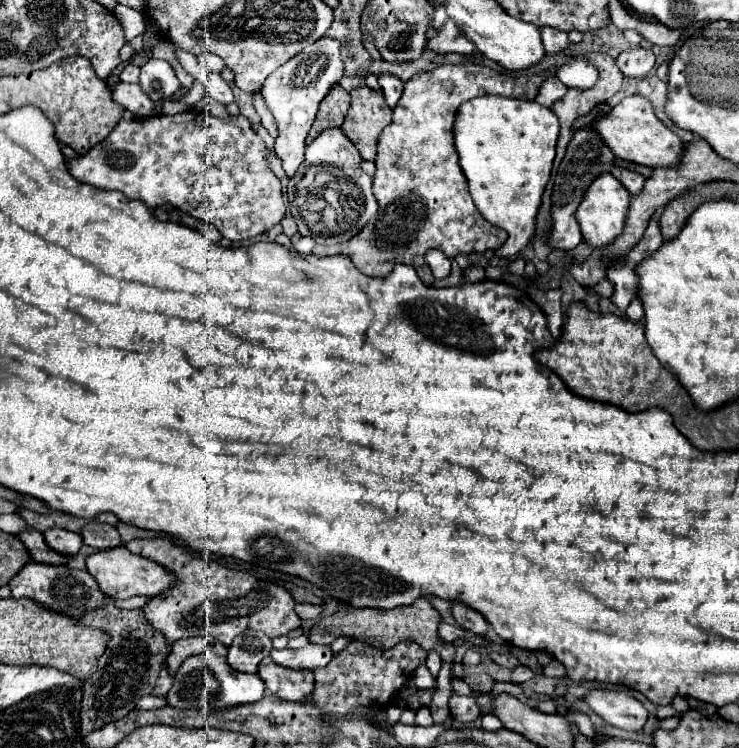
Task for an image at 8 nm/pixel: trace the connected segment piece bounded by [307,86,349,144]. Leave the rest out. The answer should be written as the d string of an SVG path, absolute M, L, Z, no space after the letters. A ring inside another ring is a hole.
M333 86L319 106L315 124L307 136L307 144L311 144L323 130L329 130L331 126L341 126L347 110L349 110L349 92L345 92L341 86Z

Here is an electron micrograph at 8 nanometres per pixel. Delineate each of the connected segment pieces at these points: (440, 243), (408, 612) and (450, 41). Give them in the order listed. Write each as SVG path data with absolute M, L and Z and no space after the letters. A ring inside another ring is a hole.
M443 64L431 72L415 74L411 80L405 82L403 96L393 108L391 124L385 126L377 138L377 158L375 158L377 172L373 176L373 196L379 202L377 218L367 222L367 226L359 234L355 234L351 240L337 246L319 244L313 248L313 254L315 256L337 256L337 254L347 256L355 264L355 268L363 272L365 276L387 276L395 264L409 264L417 270L423 282L435 282L425 262L427 250L435 248L435 250L441 250L447 258L455 258L459 254L475 254L475 252L481 254L481 252L497 250L499 246L503 246L507 238L499 238L499 230L491 226L479 214L479 210L475 208L471 200L467 180L459 166L459 156L453 144L453 120L455 120L457 108L475 96L495 94L495 96L505 96L505 98L535 100L541 82L555 74L557 74L555 68L549 68L547 72L533 74L533 76L505 76L487 66L475 66L475 64Z
M419 598L413 606L401 606L401 608L393 608L393 610L357 610L357 608L341 608L331 616L325 616L319 624L315 624L309 630L309 642L311 644L323 644L329 646L335 638L339 636L347 636L351 640L359 640L359 642L367 642L369 646L375 648L391 648L403 640L413 640L419 646L423 646L425 650L447 650L453 646L445 644L439 640L437 636L437 626L439 626L439 612L425 600Z
M447 18L441 28L437 28L437 36L429 40L429 46L437 54L447 54L447 52L473 54L475 52L475 44L467 42L467 36L459 30L459 26L455 26L455 22L451 22L451 18Z

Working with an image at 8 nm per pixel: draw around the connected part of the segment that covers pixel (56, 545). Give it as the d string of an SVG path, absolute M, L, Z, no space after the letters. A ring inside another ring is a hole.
M51 528L45 532L45 542L51 550L63 554L63 556L75 556L83 544L81 536L75 532L67 532L61 528Z

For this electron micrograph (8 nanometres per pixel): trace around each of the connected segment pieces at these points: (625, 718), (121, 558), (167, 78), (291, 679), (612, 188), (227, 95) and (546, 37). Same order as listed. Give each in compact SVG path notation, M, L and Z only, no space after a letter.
M591 690L585 702L611 726L627 732L641 732L649 712L639 700L619 690Z
M125 546L113 548L113 550L101 550L91 554L87 560L87 570L97 578L101 590L111 598L131 598L131 596L157 596L165 588L173 584L173 576L167 574L163 566L157 562L151 562L143 556L131 554Z
M151 58L145 66L141 66L139 86L153 102L167 100L181 88L171 64L155 58Z
M269 656L259 664L259 676L267 690L281 700L303 702L313 694L313 672L311 670L287 670L277 666Z
M601 174L599 178L595 178L595 182L591 182L591 186L585 192L583 202L579 204L579 208L575 212L583 240L595 248L605 248L613 238L617 238L625 228L629 198L631 198L631 194L611 174Z
M211 74L209 82L207 82L207 90L213 96L213 100L221 102L221 104L229 104L233 102L233 92L231 86L227 82L223 82L223 78L219 74Z
M541 28L541 34L543 34L543 44L545 44L547 54L557 54L571 46L565 32L559 32L555 28Z

